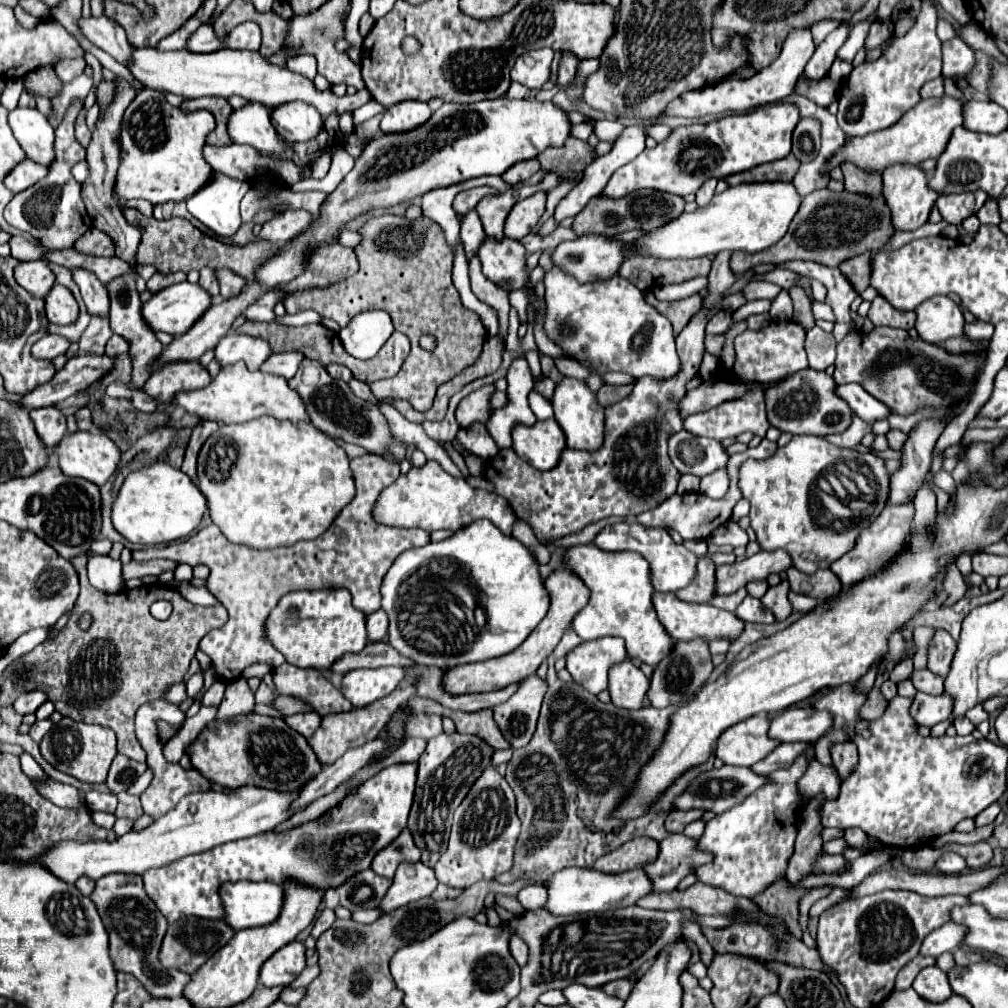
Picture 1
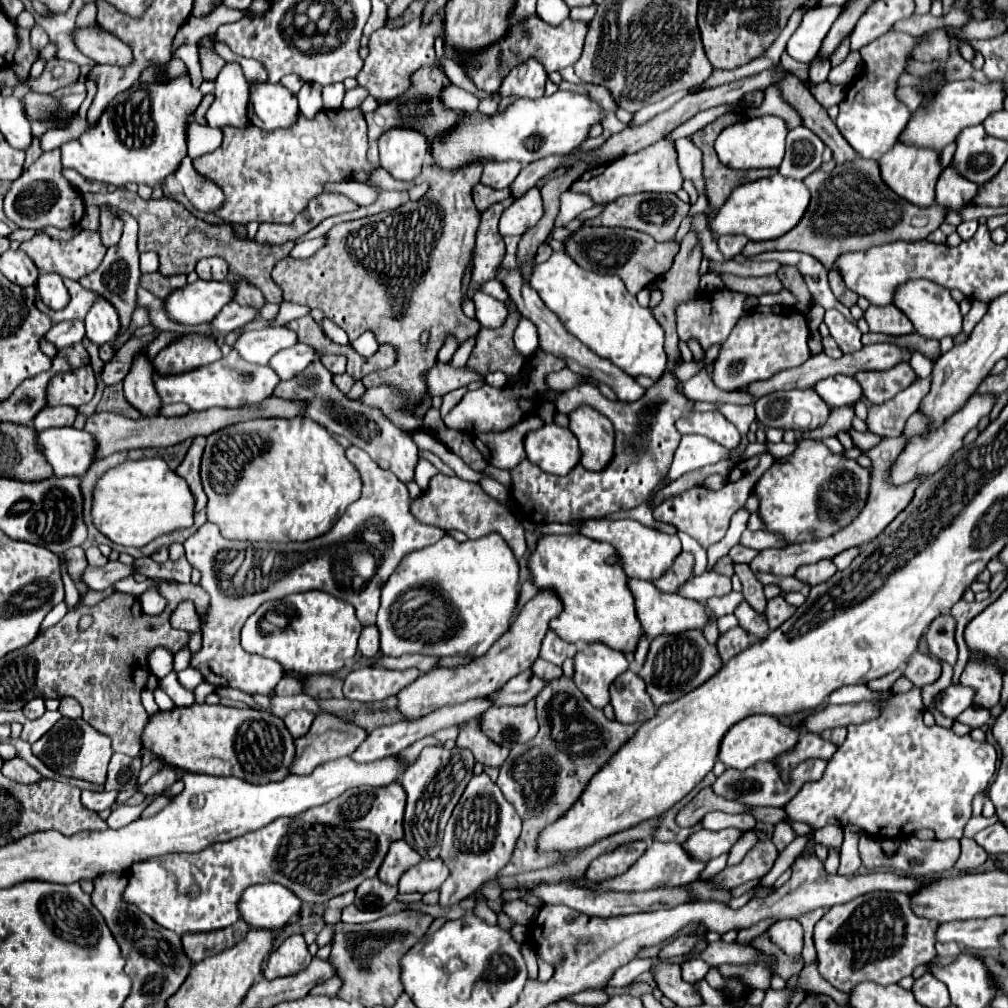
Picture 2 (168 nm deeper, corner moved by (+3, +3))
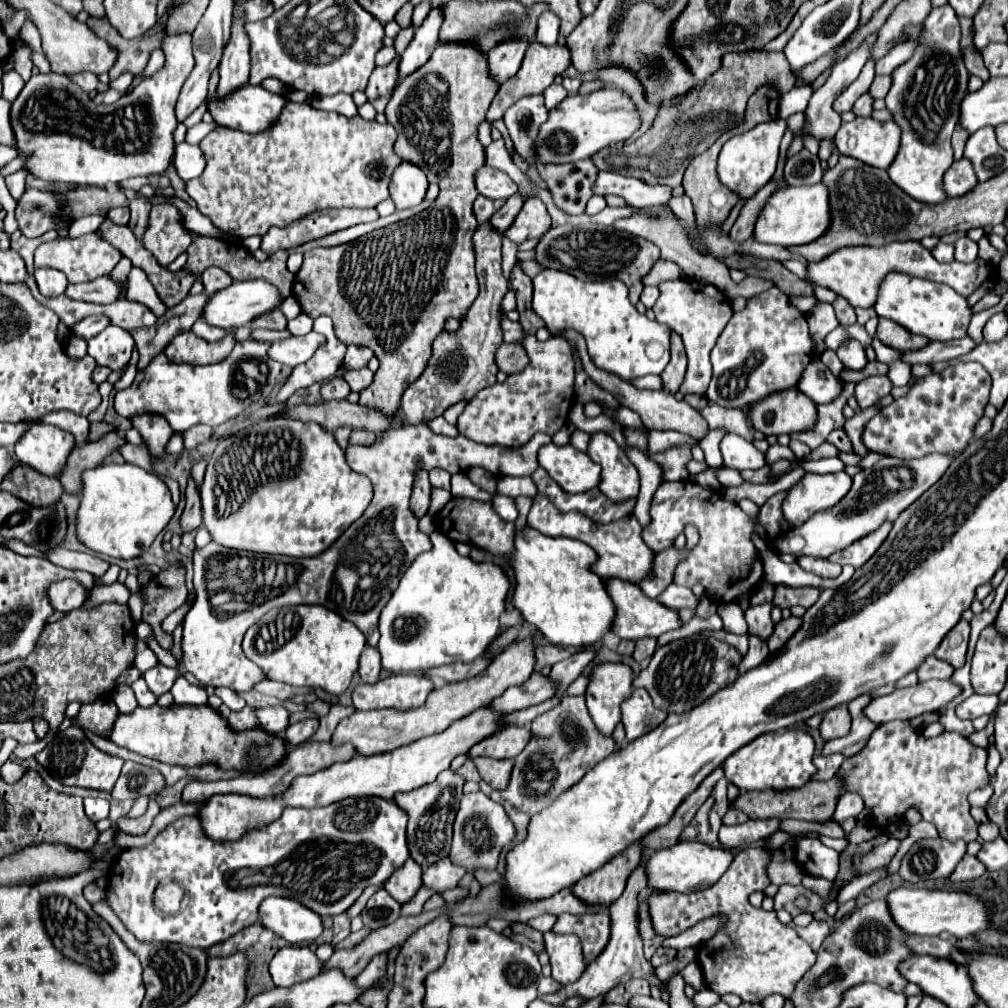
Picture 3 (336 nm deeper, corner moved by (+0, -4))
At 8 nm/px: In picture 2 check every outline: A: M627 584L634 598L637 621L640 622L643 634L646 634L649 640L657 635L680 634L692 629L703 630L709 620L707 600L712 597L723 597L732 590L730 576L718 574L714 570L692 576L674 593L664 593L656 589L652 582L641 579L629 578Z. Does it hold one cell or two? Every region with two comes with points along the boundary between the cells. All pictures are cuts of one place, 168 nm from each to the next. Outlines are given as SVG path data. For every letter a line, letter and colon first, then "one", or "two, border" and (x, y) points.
A: two, border (674, 592), (690, 598), (705, 604)

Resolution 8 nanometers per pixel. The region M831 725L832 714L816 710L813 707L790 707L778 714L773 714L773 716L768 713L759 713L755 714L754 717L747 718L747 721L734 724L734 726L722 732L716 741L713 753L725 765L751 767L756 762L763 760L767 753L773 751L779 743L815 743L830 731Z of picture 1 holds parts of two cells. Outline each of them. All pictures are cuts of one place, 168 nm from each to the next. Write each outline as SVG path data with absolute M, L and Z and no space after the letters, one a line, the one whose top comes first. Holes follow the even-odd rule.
M790 707L773 714L767 735L780 743L815 743L832 725L832 714L813 707Z
M755 714L722 732L713 751L725 765L751 767L763 760L780 742L767 735L771 716Z

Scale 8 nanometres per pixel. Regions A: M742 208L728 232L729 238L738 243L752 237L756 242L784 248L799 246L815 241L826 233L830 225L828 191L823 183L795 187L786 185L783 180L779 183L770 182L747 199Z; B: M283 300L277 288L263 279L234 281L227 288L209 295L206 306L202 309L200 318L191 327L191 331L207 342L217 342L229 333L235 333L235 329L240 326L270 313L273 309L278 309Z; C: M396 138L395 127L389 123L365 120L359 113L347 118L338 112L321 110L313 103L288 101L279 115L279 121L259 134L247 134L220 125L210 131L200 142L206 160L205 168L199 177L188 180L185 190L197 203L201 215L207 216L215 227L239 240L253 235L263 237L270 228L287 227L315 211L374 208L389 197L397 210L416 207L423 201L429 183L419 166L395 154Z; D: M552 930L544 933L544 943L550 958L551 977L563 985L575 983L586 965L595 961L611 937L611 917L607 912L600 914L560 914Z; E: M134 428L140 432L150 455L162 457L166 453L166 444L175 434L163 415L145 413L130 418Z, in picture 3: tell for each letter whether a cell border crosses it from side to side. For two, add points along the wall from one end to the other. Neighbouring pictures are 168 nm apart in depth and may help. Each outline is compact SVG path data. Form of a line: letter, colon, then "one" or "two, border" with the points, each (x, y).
A: two, border (785, 185), (779, 187), (760, 208), (756, 215), (752, 236)
B: two, border (200, 318), (211, 325), (234, 329)
C: two, border (402, 159), (391, 171), (387, 185), (390, 196)
D: two, border (550, 931), (561, 934), (572, 933), (580, 941), (582, 959), (586, 964)
E: one

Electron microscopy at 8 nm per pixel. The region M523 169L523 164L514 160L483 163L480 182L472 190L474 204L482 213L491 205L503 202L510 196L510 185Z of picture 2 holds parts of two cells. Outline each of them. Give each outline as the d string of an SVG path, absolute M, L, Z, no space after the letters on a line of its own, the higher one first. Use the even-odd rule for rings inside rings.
M489 160L483 163L483 171L479 183L492 189L509 188L516 176L523 169L523 164L514 160L496 162Z
M479 182L474 185L472 190L474 204L480 213L491 207L491 205L503 202L510 196L510 193L509 188L492 189L492 187L484 186Z

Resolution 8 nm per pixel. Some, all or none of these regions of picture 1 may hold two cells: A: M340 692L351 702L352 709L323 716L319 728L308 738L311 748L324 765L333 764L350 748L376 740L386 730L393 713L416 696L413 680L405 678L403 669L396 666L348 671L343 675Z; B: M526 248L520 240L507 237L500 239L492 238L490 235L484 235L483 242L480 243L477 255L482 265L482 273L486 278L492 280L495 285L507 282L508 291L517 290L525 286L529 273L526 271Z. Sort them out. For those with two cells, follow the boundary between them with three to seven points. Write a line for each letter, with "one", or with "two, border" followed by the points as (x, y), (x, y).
A: two, border (404, 678), (388, 694), (366, 705), (352, 707)
B: one

